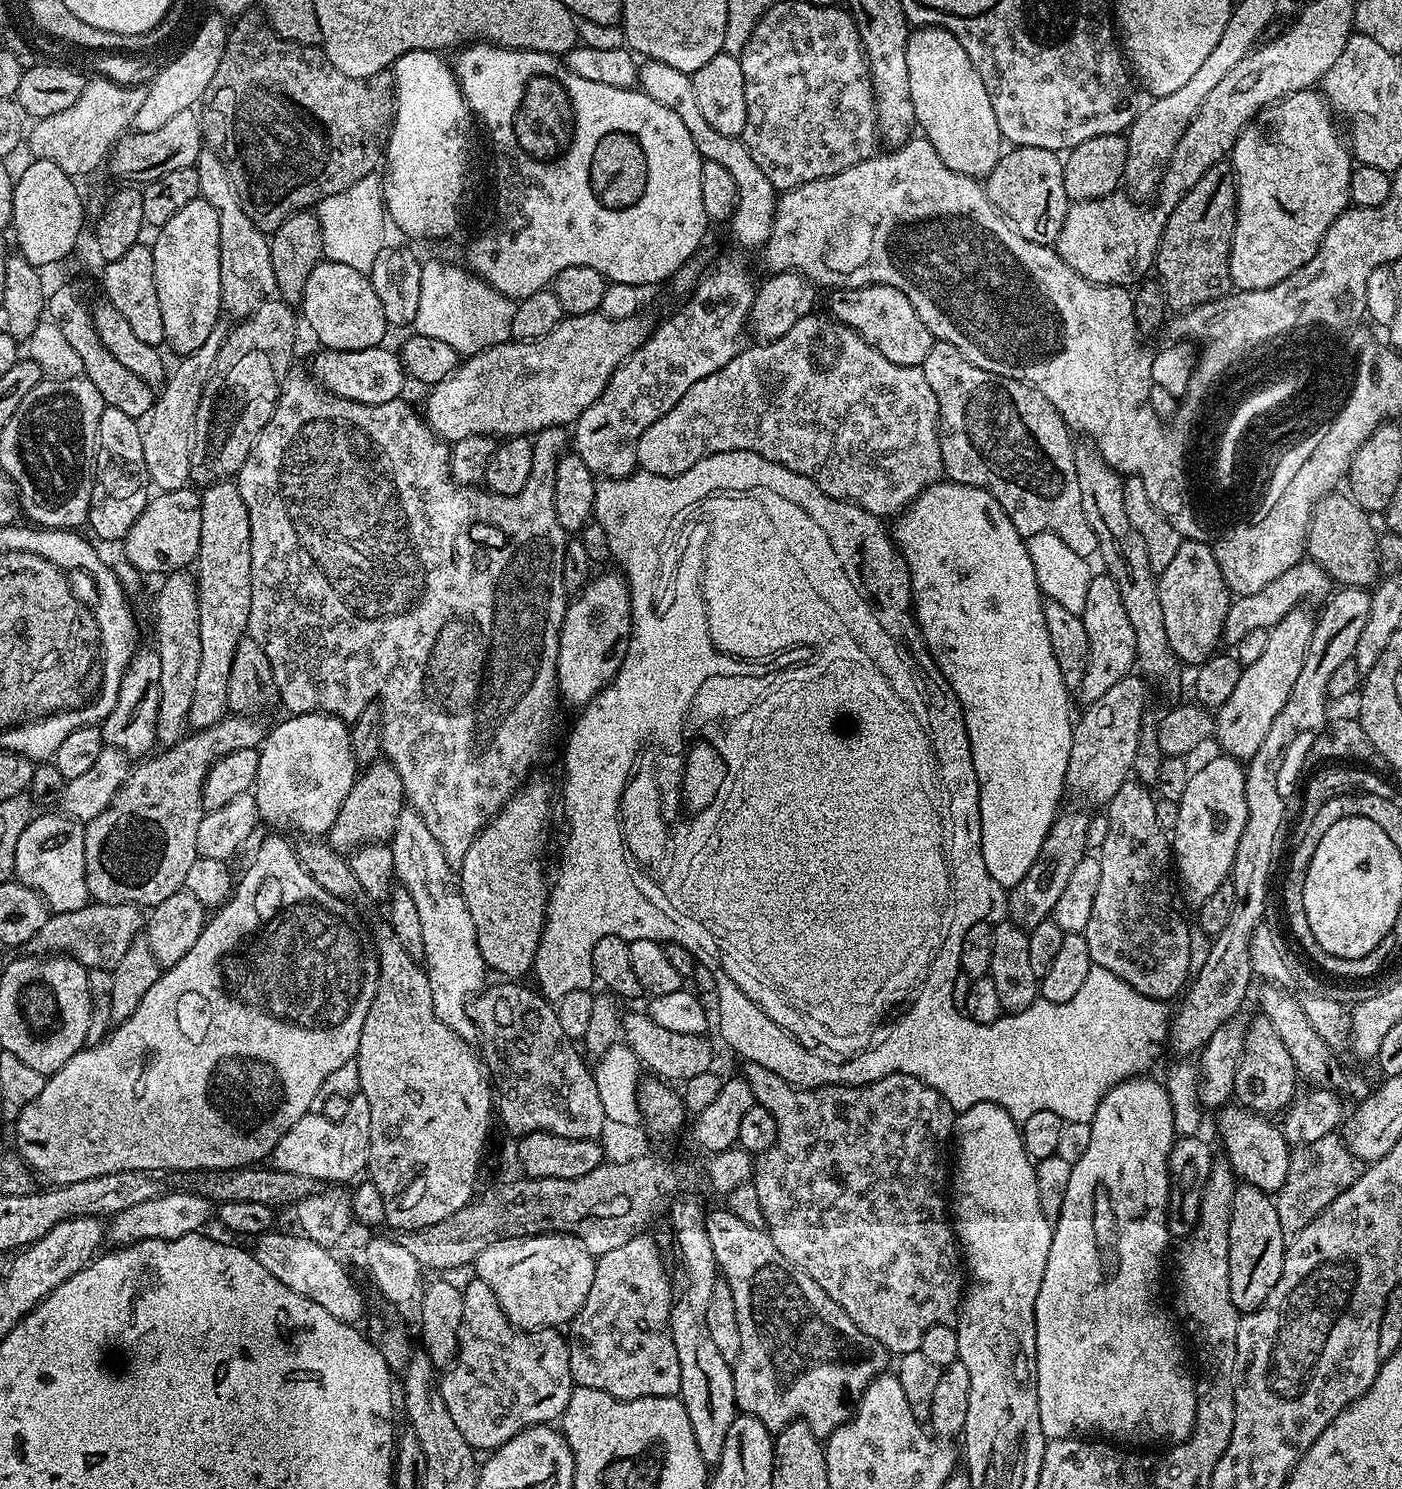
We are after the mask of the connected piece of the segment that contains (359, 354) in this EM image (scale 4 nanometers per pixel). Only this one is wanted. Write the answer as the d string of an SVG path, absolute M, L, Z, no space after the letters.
M380 345L360 351L320 350L312 360L311 373L319 383L336 396L362 402L364 405L382 405L399 399L408 383L407 372L397 351Z

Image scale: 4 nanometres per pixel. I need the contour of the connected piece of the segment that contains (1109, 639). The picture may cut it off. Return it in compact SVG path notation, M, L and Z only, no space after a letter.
M1107 574L1093 575L1090 586L1086 590L1086 606L1082 613L1089 638L1089 660L1078 695L1084 699L1085 705L1093 704L1114 682L1129 675L1136 663L1136 647L1134 646L1134 630L1130 627L1130 618L1126 615L1126 606L1122 606L1122 594L1118 594L1118 586L1114 578Z

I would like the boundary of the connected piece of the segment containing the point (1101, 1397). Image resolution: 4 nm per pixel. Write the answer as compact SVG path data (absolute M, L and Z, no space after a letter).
M1141 1074L1135 1078L1123 1080L1121 1084L1116 1084L1105 1094L1098 1106L1098 1110L1090 1121L1092 1125L1090 1146L1087 1148L1086 1154L1082 1154L1080 1161L1072 1165L1069 1185L1065 1187L1065 1198L1062 1202L1061 1214L1054 1221L1052 1241L1050 1242L1050 1258L1046 1258L1046 1274L1042 1274L1042 1286L1038 1290L1038 1298L1036 1299L1036 1389L1038 1390L1038 1414L1042 1422L1042 1430L1048 1440L1088 1438L1093 1434L1099 1434L1104 1438L1112 1438L1108 1436L1125 1436L1128 1440L1172 1440L1168 1442L1183 1442L1192 1433L1192 1427L1194 1426L1194 1418L1196 1417L1196 1380L1190 1371L1190 1356L1189 1353L1188 1356L1184 1353L1184 1340L1180 1337L1179 1330L1176 1329L1177 1321L1174 1319L1173 1313L1169 1309L1168 1313L1164 1309L1163 1302L1160 1301L1160 1275L1164 1272L1164 1251L1168 1248L1168 1236L1170 1237L1170 1157L1172 1155L1172 1146L1178 1139L1178 1133L1174 1126L1174 1114L1170 1106L1167 1087L1161 1081L1159 1084L1156 1080L1147 1080L1148 1078L1147 1075Z

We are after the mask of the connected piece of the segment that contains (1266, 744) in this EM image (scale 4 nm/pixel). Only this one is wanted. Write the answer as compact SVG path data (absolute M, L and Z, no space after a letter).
M1278 718L1278 724L1270 722L1270 731L1258 751L1253 754L1244 770L1244 797L1246 798L1246 826L1242 829L1242 838L1238 838L1238 850L1234 854L1230 883L1234 890L1234 914L1230 914L1230 922L1217 936L1211 937L1209 953L1205 964L1194 972L1186 993L1179 1001L1180 1009L1175 1009L1170 1020L1170 1048L1176 1052L1197 1053L1218 1030L1218 1026L1228 1023L1228 1019L1241 1011L1244 999L1248 996L1248 987L1254 983L1250 966L1250 938L1254 930L1265 919L1264 911L1268 908L1268 875L1272 872L1272 863L1276 860L1276 843L1280 840L1280 831L1284 828L1284 796L1280 793L1280 771L1284 768L1284 751L1295 745L1298 738L1290 734L1290 726L1282 726L1284 718Z

